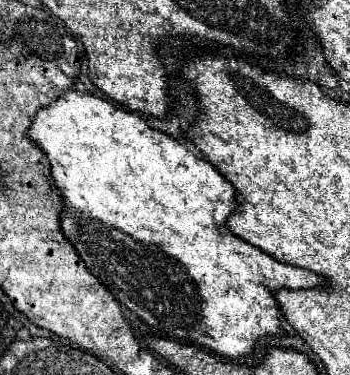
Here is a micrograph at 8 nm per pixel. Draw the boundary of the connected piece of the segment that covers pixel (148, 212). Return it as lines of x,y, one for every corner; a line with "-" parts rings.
66,89
54,103
50,103
48,107
42,107
36,113
36,117
32,119
32,125
30,125
30,139
34,139
34,145
38,149
42,149
42,153
48,157
50,175
52,175
58,191
60,191
60,197
62,197
60,229
62,229
64,237
76,249
76,253
80,255
80,259
84,261
88,271
118,299
118,303
124,305
134,315
138,315
152,329
152,333
158,337
178,339
184,343
192,341
190,345
202,345
202,347
206,347
206,349
210,349
222,357
230,357
230,359
248,355
248,353
252,353
254,345
258,341
262,341
260,339
262,335
282,333
282,327
280,327
282,313
278,309
276,299
272,299
276,289
280,289
280,287
304,289
304,287
320,285
324,281
324,277
318,277
312,271
278,263
266,251
262,251
262,249
238,239
236,235
232,235
226,227
226,219
228,219
230,211
236,209
234,187
230,187
230,183
226,183
224,177
208,161
196,159
196,155
186,145
182,145
180,141
176,141
174,137
170,137
166,133
160,133
160,131
148,127
148,123
144,123
144,119
140,119
136,113
114,107
110,101
104,101
104,99
92,94

